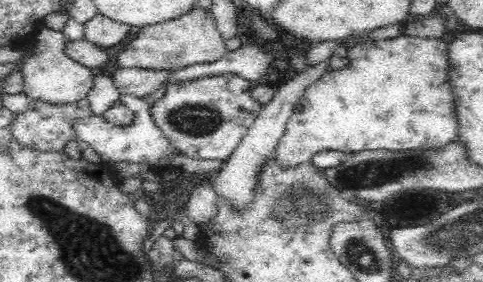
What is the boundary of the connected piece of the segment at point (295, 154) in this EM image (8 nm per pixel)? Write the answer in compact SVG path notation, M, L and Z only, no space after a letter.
M404 35L398 36L398 38L386 38L386 40L374 40L369 41L357 41L347 45L341 50L341 53L348 60L346 66L338 68L338 70L328 70L322 77L316 79L312 84L306 87L306 90L300 95L299 102L302 104L302 112L298 113L294 111L294 114L290 116L288 124L284 134L278 140L278 161L284 163L286 166L297 165L301 162L310 161L312 157L316 156L319 152L324 150L338 151L342 153L352 154L356 152L362 152L364 150L380 150L388 149L391 151L403 151L440 148L449 142L458 141L459 134L459 121L456 107L455 90L452 87L451 79L451 63L450 60L450 48L449 44L442 42L438 38L419 38L418 36Z

